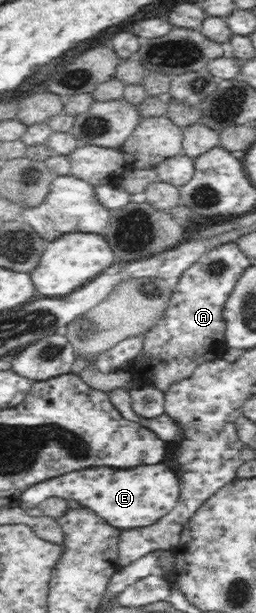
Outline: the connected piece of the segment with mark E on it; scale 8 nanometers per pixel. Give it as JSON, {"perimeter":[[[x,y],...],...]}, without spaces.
{"perimeter":[[[164,463],[154,465],[138,466],[130,469],[113,469],[111,467],[91,467],[70,472],[57,478],[39,482],[24,490],[19,497],[19,507],[24,510],[37,507],[39,503],[47,498],[57,497],[67,500],[76,500],[79,504],[96,512],[104,518],[111,526],[119,530],[133,530],[146,527],[156,523],[163,515],[169,514],[176,507],[179,500],[180,483],[175,472],[169,470]]]}

